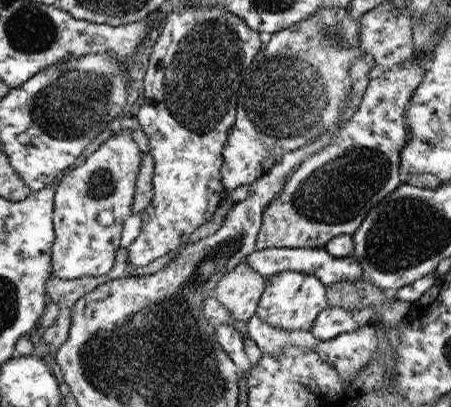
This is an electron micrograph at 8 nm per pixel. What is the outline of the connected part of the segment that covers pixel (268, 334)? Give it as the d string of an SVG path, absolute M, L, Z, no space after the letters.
M256 314L248 321L246 330L249 337L256 342L265 354L279 354L289 346L299 346L304 350L314 350L318 340L309 331L273 329L263 323Z

